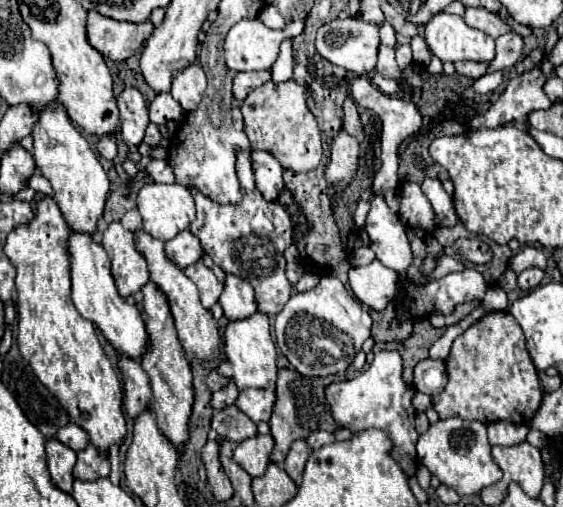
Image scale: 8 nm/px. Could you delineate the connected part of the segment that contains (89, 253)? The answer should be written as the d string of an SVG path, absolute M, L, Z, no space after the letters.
M70 231L66 239L66 249L70 255L70 273L72 273L72 301L82 317L92 321L104 337L114 345L120 355L140 359L148 345L148 333L142 321L142 315L136 305L124 301L118 295L114 279L110 275L110 259L102 245L90 233Z

